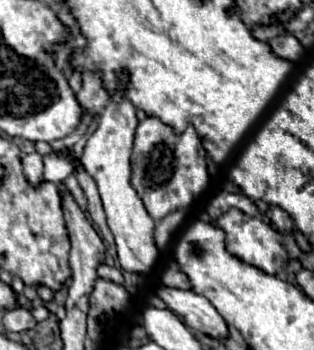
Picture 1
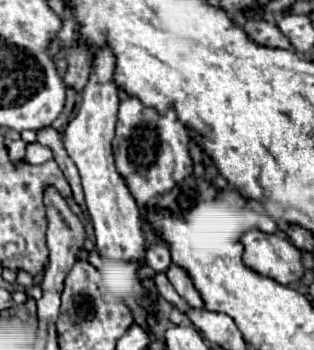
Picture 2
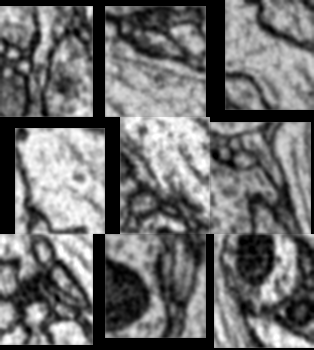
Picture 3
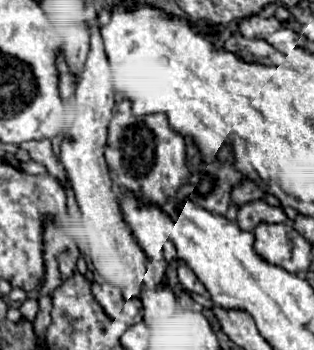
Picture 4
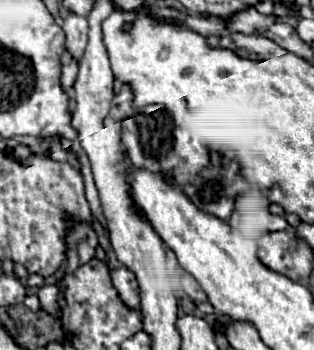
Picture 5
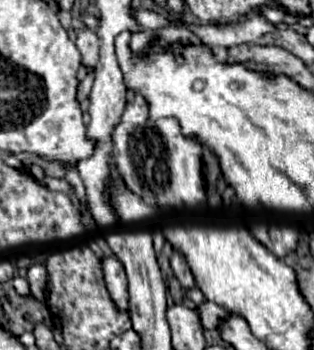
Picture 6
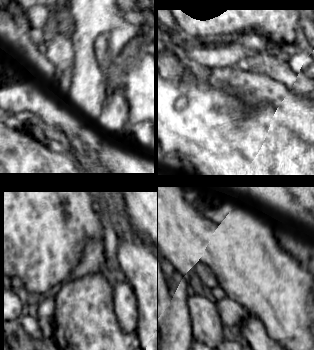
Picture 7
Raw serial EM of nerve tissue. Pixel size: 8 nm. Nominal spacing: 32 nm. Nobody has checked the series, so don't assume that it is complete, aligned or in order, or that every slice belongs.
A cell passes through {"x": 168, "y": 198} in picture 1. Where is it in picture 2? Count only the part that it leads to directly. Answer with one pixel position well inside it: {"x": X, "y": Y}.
{"x": 151, "y": 151}

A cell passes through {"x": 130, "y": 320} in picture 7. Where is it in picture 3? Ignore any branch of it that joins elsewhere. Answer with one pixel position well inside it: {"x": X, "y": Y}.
{"x": 3, "y": 276}

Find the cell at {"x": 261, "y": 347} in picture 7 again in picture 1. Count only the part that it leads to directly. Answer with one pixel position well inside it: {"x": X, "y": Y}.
{"x": 190, "y": 305}

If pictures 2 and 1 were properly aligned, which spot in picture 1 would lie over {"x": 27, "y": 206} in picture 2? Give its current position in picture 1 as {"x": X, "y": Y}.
{"x": 49, "y": 225}

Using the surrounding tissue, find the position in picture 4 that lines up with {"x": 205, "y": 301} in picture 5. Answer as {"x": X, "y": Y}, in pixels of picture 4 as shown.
{"x": 204, "y": 295}

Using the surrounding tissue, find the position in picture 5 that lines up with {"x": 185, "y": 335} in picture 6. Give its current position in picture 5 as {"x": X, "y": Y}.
{"x": 195, "y": 341}

